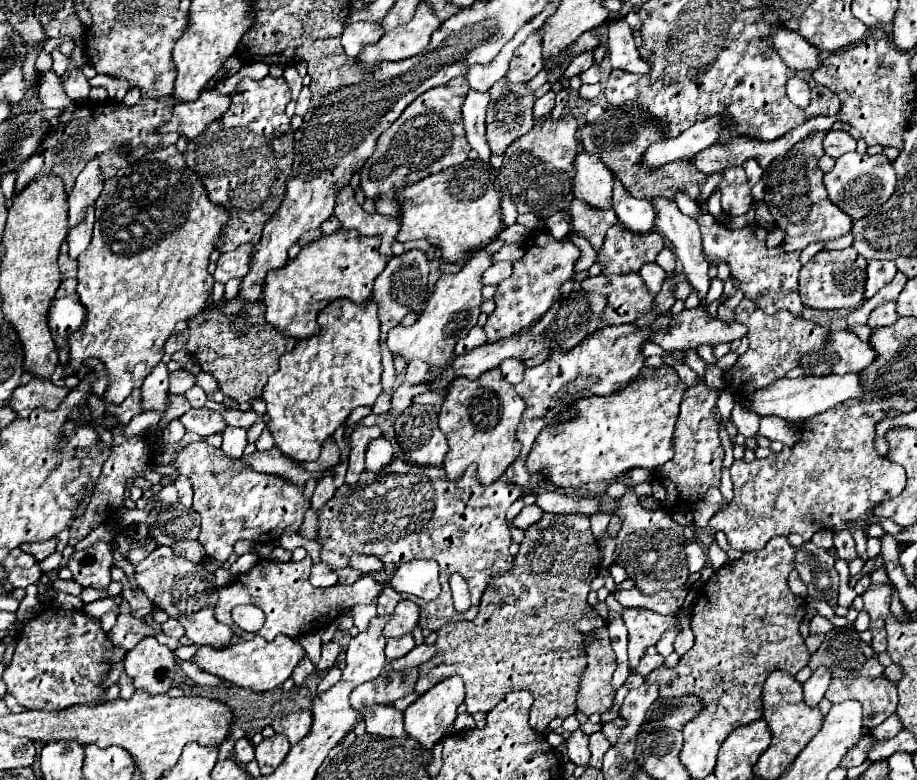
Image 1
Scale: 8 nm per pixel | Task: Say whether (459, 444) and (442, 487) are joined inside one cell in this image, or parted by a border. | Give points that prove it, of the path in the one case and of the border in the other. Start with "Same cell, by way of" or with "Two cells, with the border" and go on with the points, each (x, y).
Two cells, with the border (443, 467), (448, 480), (458, 480), (471, 466), (476, 466), (478, 478), (484, 486), (489, 486), (500, 479)

